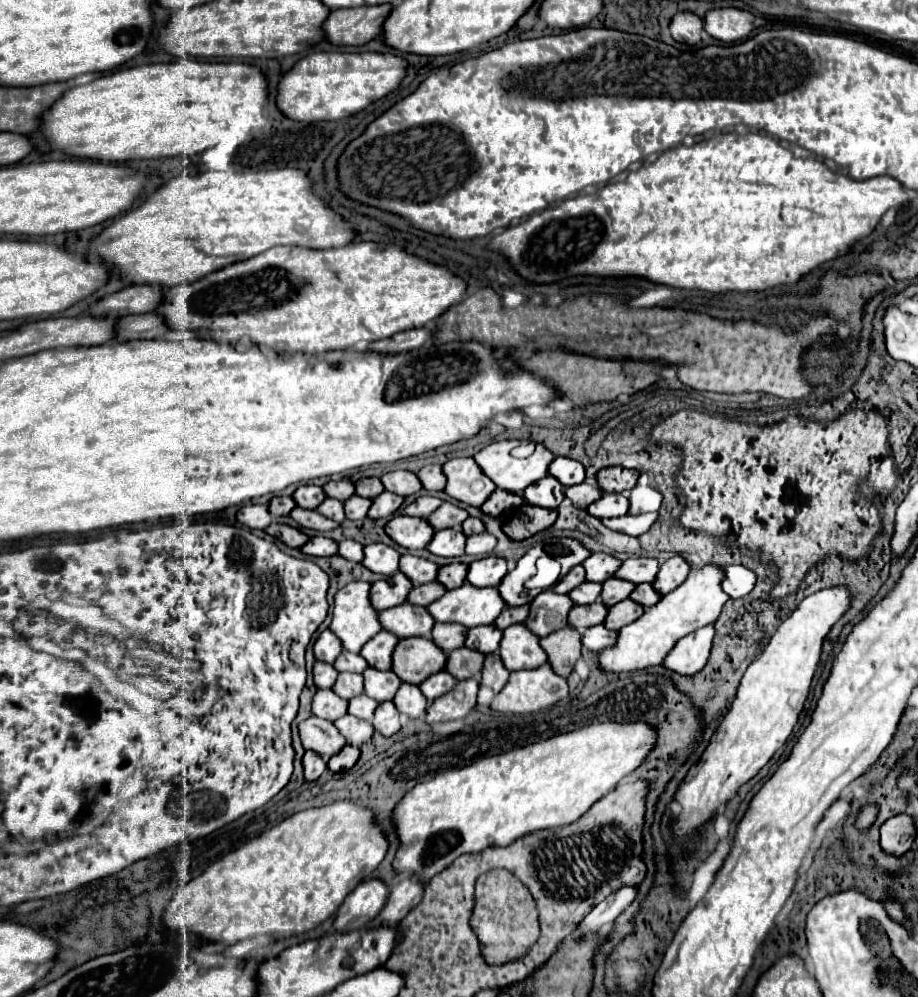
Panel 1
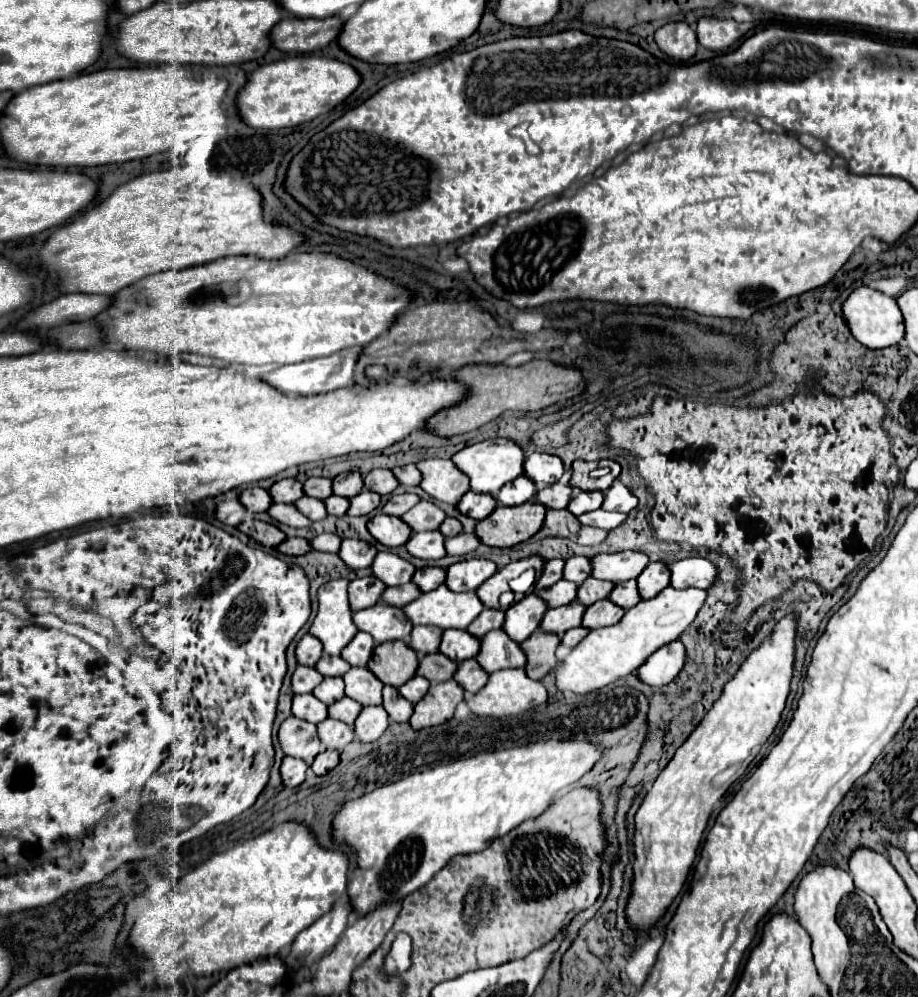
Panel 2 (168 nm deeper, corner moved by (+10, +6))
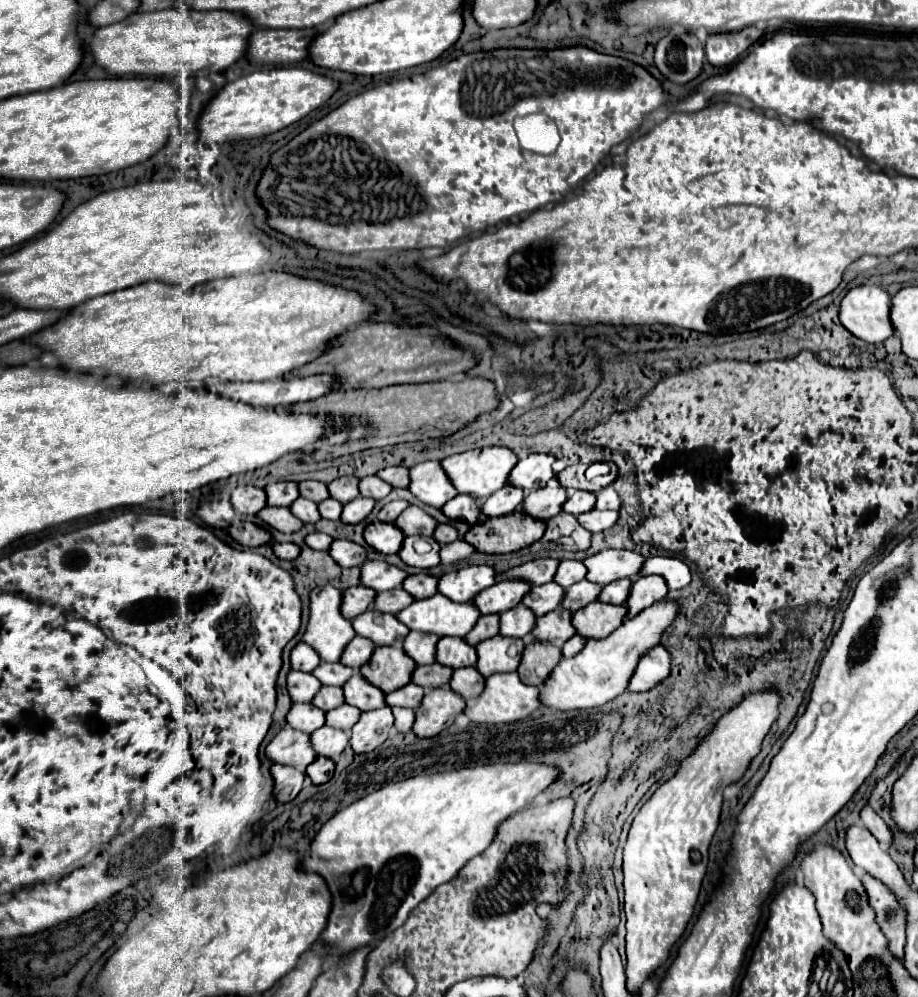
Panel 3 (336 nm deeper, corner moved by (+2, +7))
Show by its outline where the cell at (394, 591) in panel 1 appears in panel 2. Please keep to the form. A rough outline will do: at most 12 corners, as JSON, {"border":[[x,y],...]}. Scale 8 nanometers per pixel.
{"border":[[362,577],[348,585],[350,609],[376,605],[384,583]]}

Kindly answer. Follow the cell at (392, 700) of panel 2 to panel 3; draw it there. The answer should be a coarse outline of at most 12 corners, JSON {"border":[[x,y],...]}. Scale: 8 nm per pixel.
{"border":[[394,706],[394,726],[410,732],[416,718],[412,708]]}

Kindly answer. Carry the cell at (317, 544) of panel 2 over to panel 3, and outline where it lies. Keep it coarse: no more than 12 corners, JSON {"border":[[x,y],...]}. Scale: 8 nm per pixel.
{"border":[[322,532],[306,536],[306,544],[314,550],[328,550],[332,536]]}

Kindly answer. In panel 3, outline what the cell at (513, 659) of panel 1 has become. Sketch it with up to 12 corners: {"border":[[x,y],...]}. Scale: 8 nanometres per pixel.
{"border":[[496,634],[476,646],[476,668],[486,678],[514,672],[524,642]]}

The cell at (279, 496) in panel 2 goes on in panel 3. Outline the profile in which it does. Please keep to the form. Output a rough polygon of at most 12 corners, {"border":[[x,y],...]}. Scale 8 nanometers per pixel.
{"border":[[296,482],[268,484],[270,506],[290,506],[300,496]]}

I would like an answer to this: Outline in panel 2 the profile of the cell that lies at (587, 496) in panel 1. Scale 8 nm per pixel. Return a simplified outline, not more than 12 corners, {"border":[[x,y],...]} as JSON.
{"border":[[548,485],[536,493],[546,509],[564,509],[572,499],[572,487]]}

